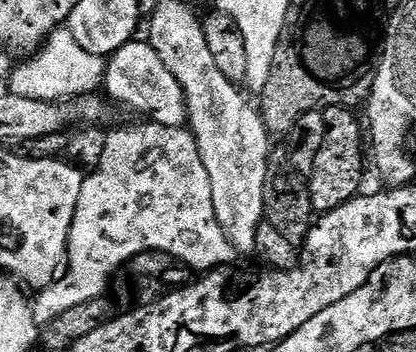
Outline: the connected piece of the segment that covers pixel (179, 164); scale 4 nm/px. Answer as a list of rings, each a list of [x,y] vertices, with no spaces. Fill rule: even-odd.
[[[146,121],[143,125],[110,129],[106,133],[102,162],[81,183],[67,251],[69,286],[77,293],[77,302],[87,302],[90,298],[104,295],[109,277],[137,254],[158,250],[185,263],[193,272],[208,272],[234,261],[233,245],[217,223],[211,200],[211,178],[207,176],[207,168],[203,168],[192,133],[182,127],[163,127],[153,121]]]

